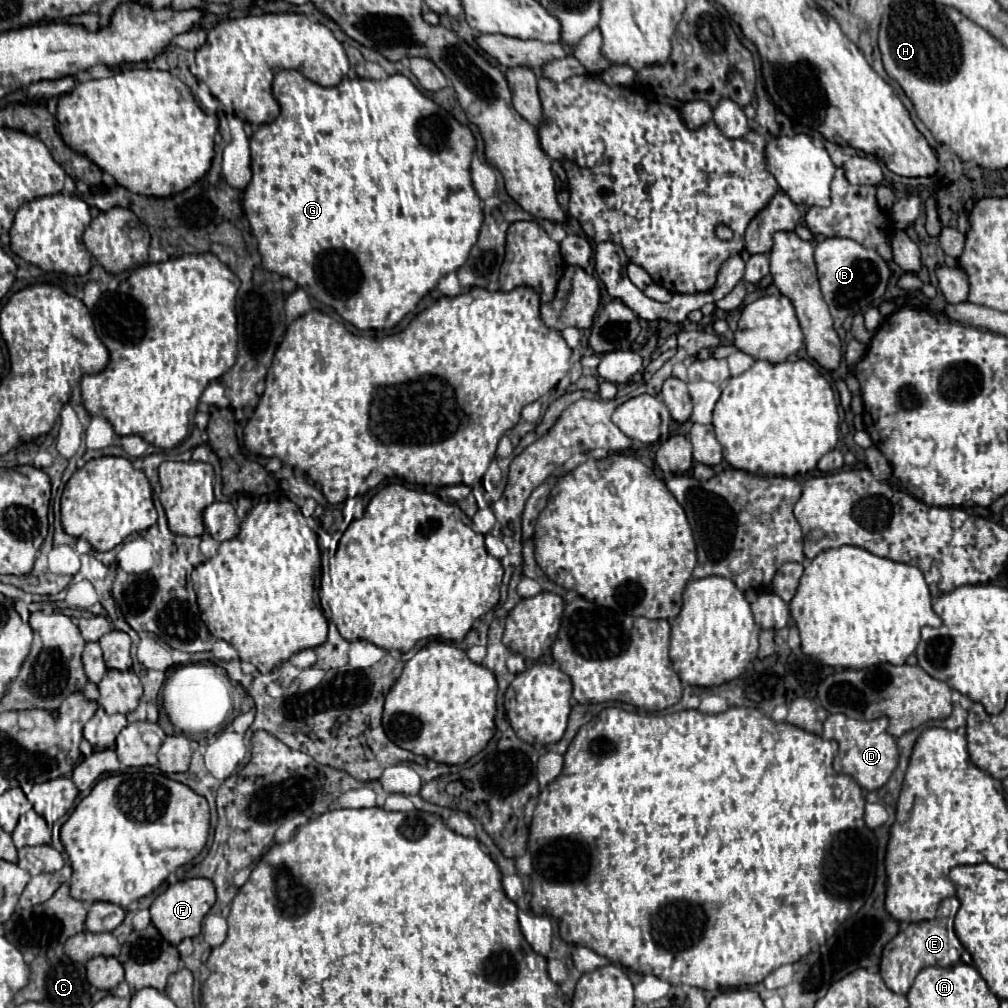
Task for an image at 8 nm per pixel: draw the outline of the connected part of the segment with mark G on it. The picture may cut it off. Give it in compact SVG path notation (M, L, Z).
M279 71L273 77L273 97L277 99L281 113L273 123L261 125L251 137L251 171L253 179L243 191L243 211L251 223L253 235L263 257L263 269L275 271L281 277L293 279L317 301L333 307L345 321L357 329L391 329L407 313L411 313L421 297L435 289L437 281L451 271L457 271L469 257L471 247L477 243L477 235L483 223L481 199L471 185L471 157L475 149L473 133L453 119L445 109L435 105L423 95L407 77L391 75L385 81L349 79L345 77L339 87L321 87L305 79L299 71Z

